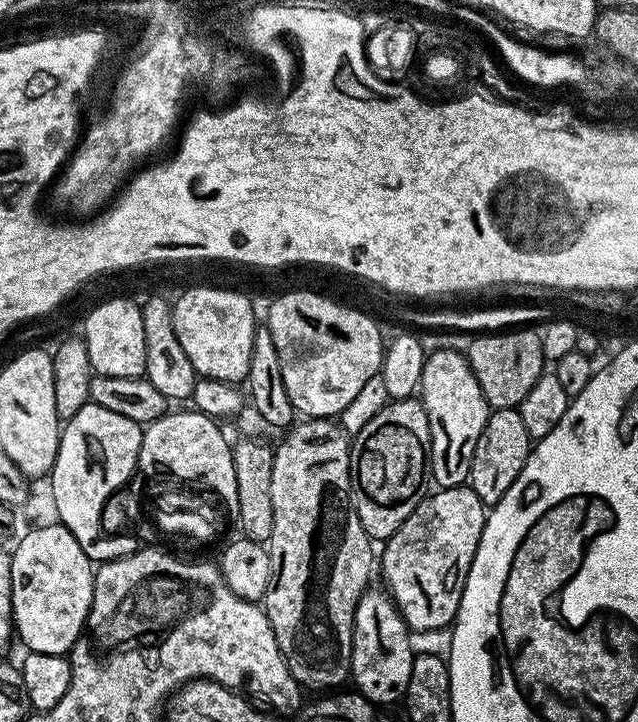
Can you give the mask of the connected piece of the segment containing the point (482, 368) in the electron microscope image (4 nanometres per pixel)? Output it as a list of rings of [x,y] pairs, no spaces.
[[[520,326],[515,330],[501,330],[487,334],[476,334],[466,347],[468,365],[478,378],[478,386],[482,386],[482,394],[486,398],[489,409],[519,408],[520,404],[530,394],[534,382],[545,375],[546,361],[541,333],[528,326]]]

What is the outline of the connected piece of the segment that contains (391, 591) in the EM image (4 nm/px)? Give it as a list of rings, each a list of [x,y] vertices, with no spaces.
[[[461,486],[458,488],[440,488],[433,491],[431,494],[425,495],[424,500],[420,503],[416,509],[410,514],[410,518],[406,518],[406,522],[402,522],[402,526],[398,529],[393,536],[386,541],[383,545],[384,553],[379,553],[378,556],[378,568],[384,571],[383,583],[386,585],[386,591],[391,596],[392,601],[396,603],[396,608],[400,611],[400,616],[404,620],[404,623],[408,625],[409,629],[413,633],[416,632],[432,632],[435,628],[447,629],[449,625],[453,623],[458,614],[458,606],[462,602],[462,590],[464,589],[464,583],[468,577],[468,571],[470,566],[474,562],[474,554],[478,550],[478,542],[482,538],[482,530],[484,529],[484,522],[486,519],[486,505],[478,498],[478,494],[474,494],[474,490],[471,486]]]

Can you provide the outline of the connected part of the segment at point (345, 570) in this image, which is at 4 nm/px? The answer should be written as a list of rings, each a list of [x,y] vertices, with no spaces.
[[[308,418],[303,422],[293,423],[292,427],[283,433],[284,441],[275,445],[272,457],[274,466],[270,474],[270,502],[274,505],[274,530],[266,542],[270,558],[270,582],[264,591],[262,607],[270,626],[274,630],[274,638],[286,658],[286,666],[290,666],[290,674],[305,689],[324,688],[320,690],[336,690],[349,683],[352,675],[352,615],[360,601],[360,595],[369,587],[368,579],[374,572],[373,541],[369,540],[366,530],[362,530],[362,522],[352,505],[352,483],[350,482],[350,436],[332,418]]]

